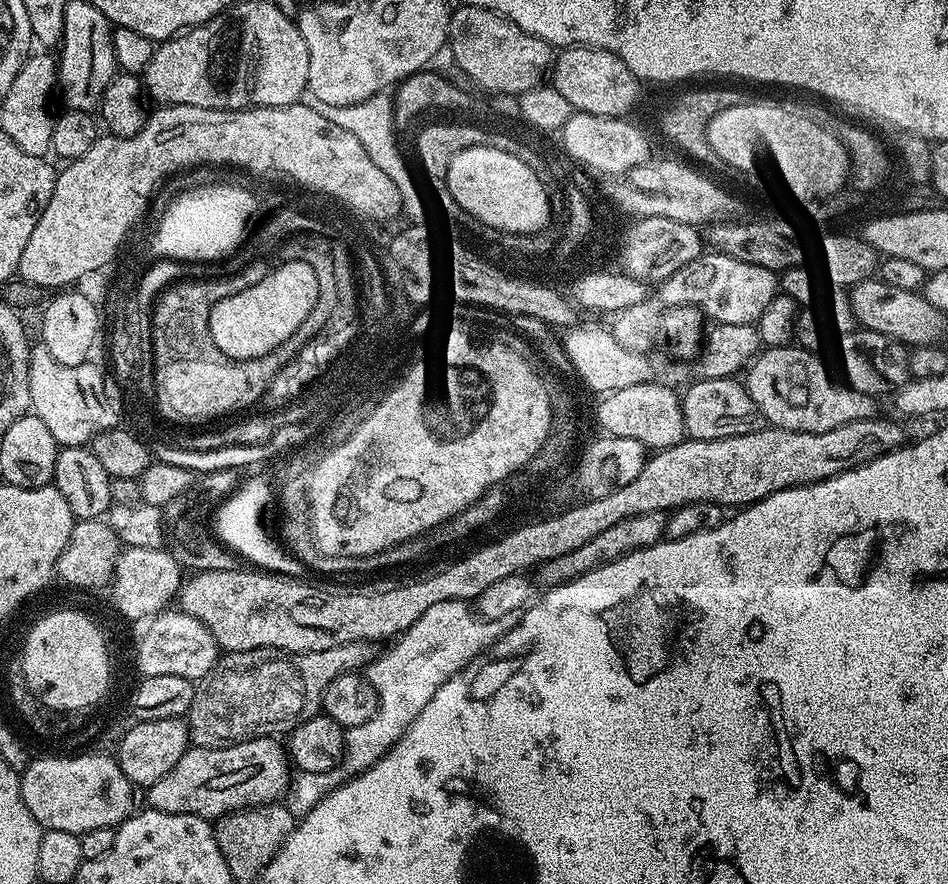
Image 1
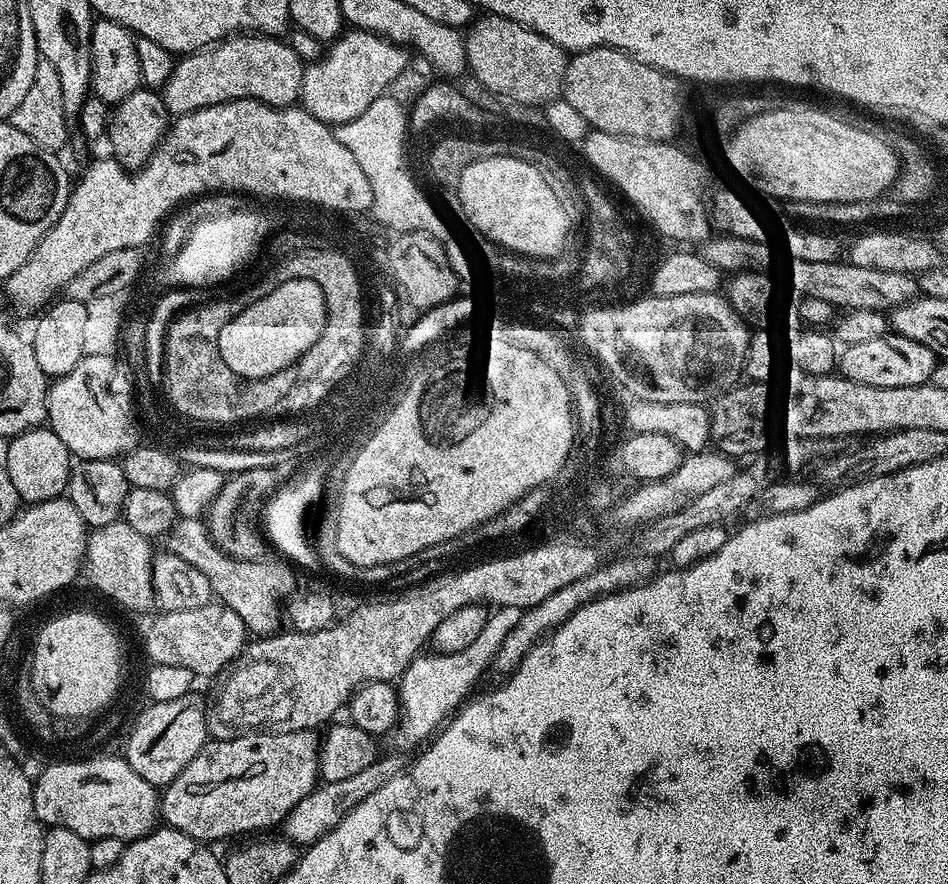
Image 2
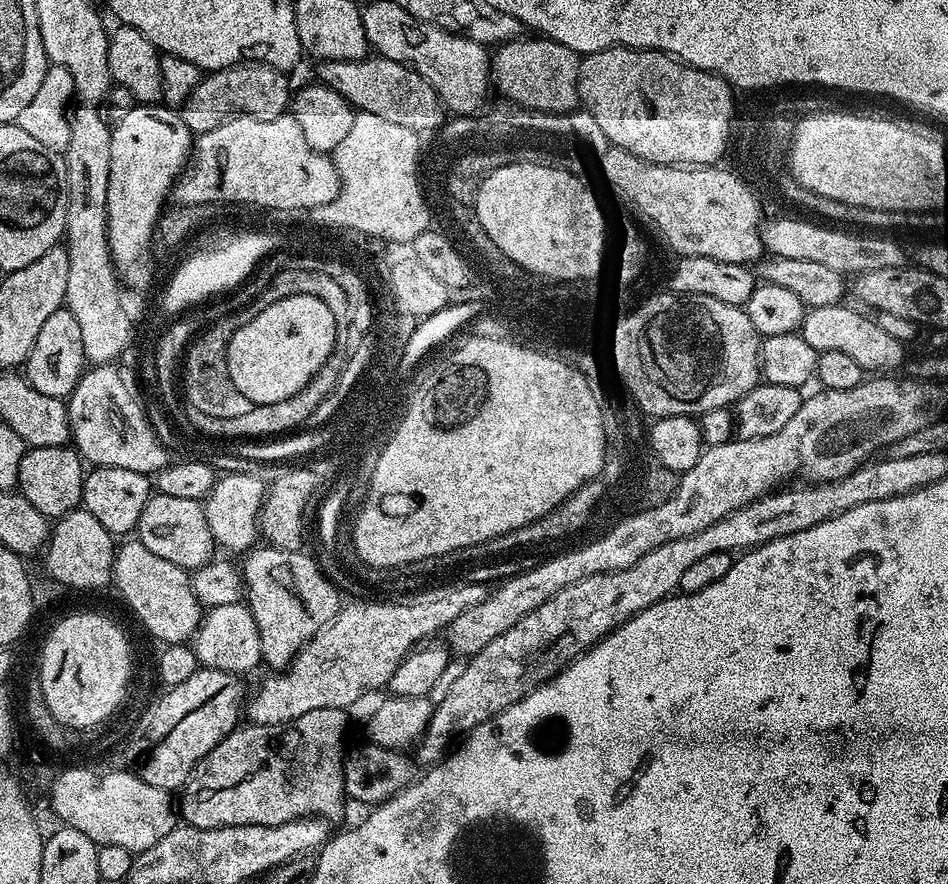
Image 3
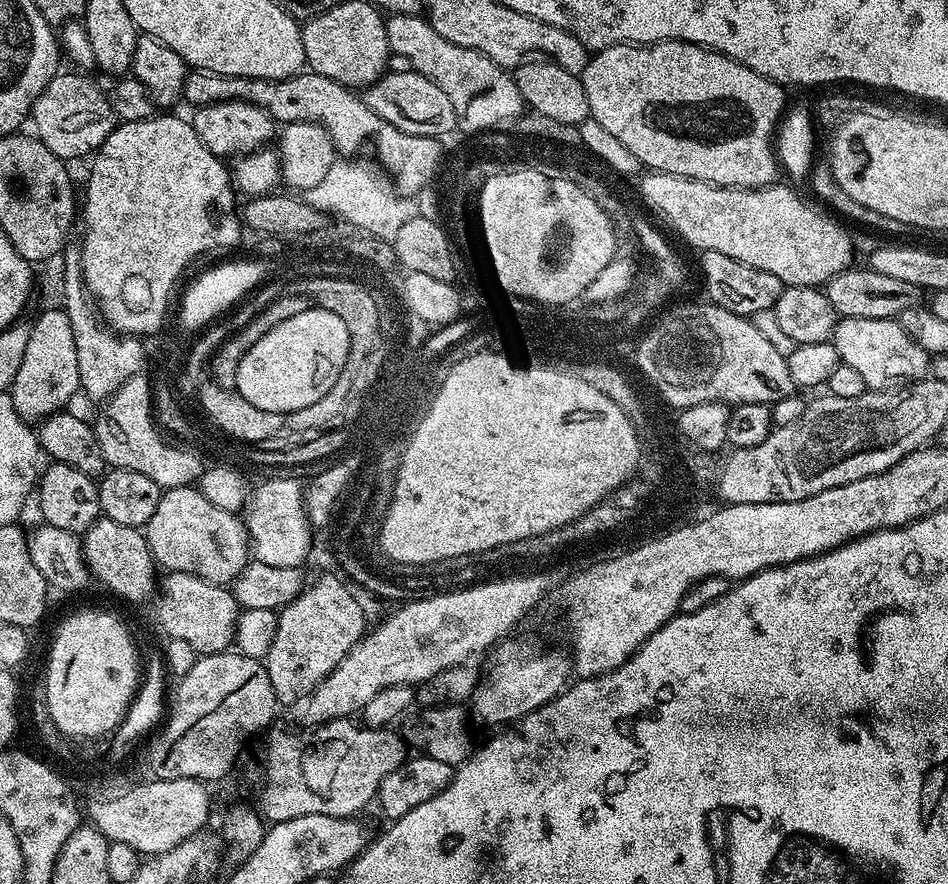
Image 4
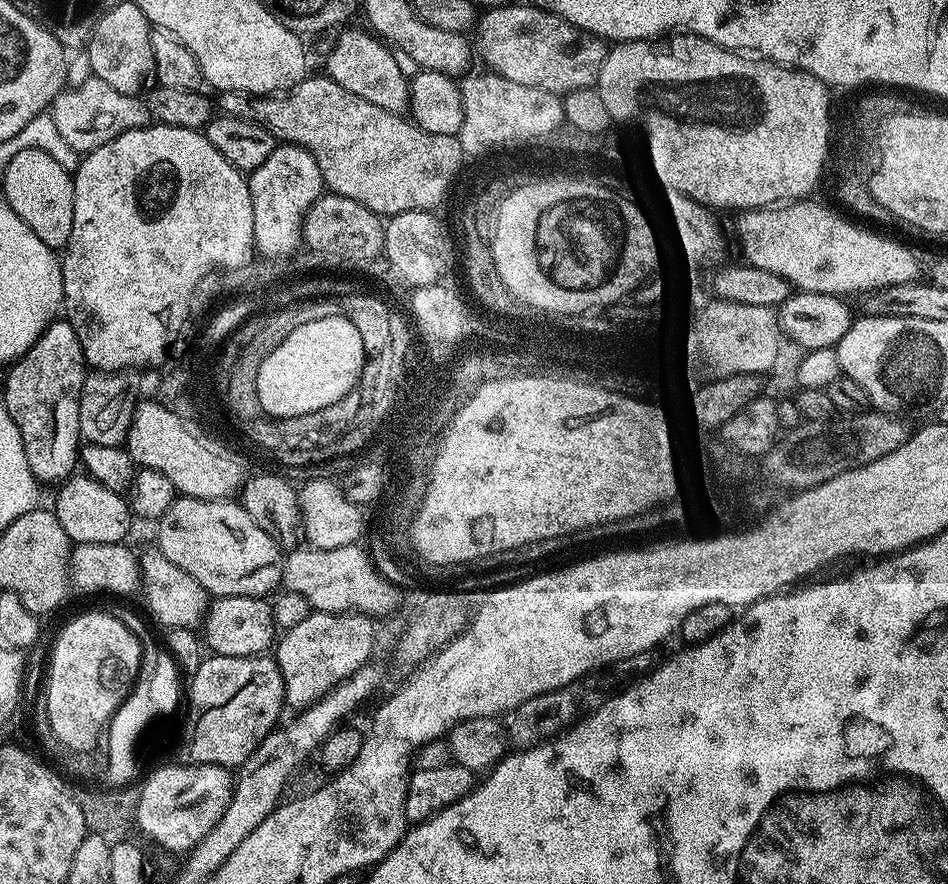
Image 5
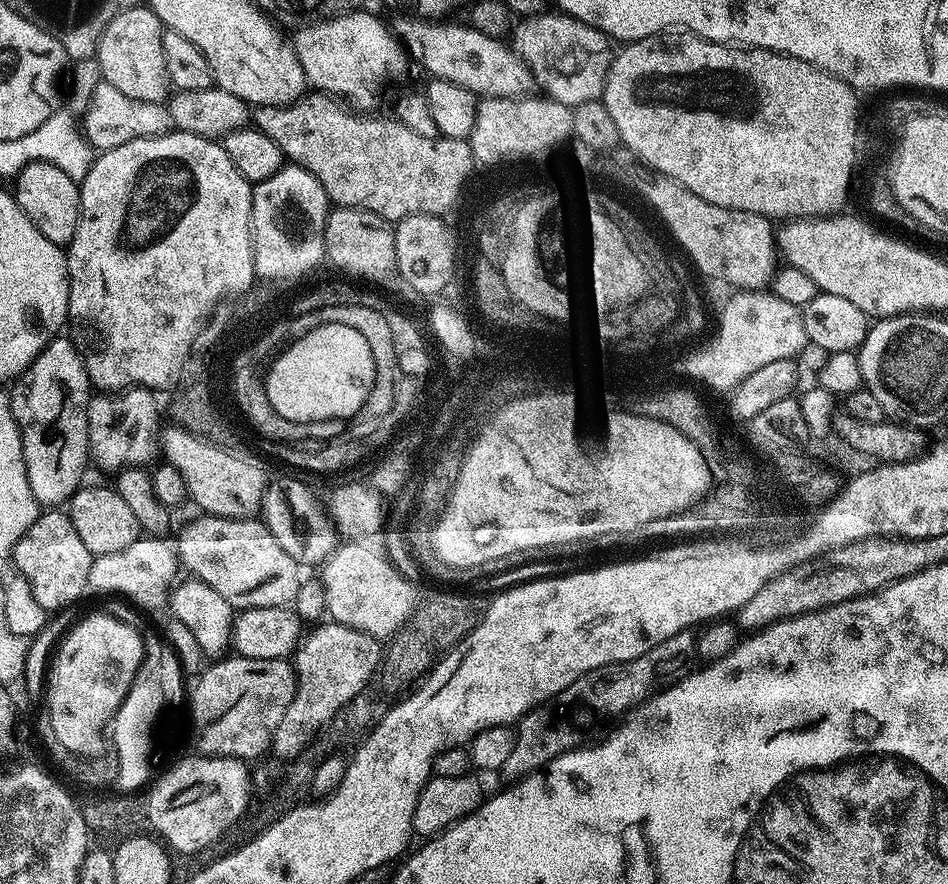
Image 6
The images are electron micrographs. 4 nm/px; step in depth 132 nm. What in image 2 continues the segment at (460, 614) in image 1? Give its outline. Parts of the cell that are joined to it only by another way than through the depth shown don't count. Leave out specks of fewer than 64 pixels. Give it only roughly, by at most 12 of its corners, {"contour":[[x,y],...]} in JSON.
{"contour":[[497,607],[466,650],[398,677],[393,749],[437,731],[495,661],[521,609]]}

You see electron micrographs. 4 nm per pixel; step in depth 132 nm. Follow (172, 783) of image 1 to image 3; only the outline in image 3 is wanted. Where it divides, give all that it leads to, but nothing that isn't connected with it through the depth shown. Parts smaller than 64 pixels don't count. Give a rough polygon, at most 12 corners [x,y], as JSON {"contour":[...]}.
{"contour":[[343,708],[222,738],[178,800],[195,828],[344,812]]}

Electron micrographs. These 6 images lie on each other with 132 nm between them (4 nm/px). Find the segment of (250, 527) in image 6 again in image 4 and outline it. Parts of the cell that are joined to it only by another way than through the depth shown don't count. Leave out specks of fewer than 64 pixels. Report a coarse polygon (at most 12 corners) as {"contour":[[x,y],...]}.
{"contour":[[196,486],[161,491],[142,531],[168,572],[228,586],[250,563],[243,519]]}

